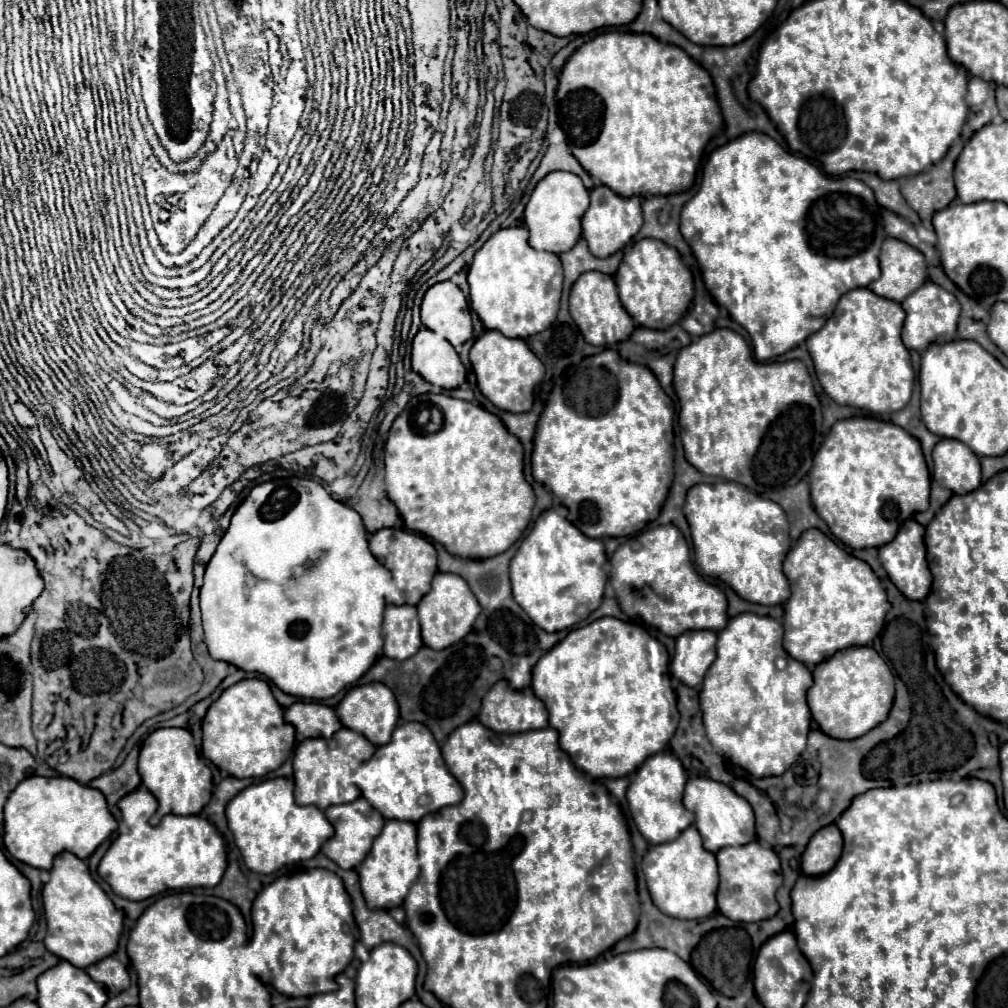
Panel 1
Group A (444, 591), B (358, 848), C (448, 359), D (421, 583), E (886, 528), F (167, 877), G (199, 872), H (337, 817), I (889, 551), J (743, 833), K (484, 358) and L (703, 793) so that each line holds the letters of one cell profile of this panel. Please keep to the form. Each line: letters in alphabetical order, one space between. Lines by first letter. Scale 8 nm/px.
A
B H
C
D
E
F G
I
J L
K

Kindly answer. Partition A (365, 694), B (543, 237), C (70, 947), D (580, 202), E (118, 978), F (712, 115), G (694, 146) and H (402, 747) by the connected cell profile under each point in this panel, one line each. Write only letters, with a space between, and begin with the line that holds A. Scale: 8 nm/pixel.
A
B D
C
E
F G
H

